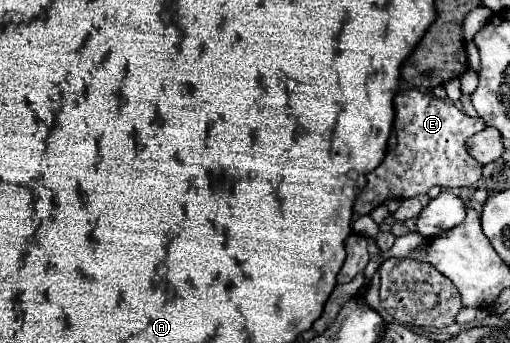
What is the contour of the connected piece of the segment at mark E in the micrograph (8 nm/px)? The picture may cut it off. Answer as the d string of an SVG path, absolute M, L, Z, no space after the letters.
M408 89L408 91L400 91L394 97L394 133L396 133L396 147L390 149L384 157L384 161L366 175L368 183L362 189L362 193L358 195L356 203L354 203L354 213L356 215L368 215L374 207L390 201L390 199L410 199L410 197L418 197L428 193L430 187L438 185L442 189L454 189L454 187L472 187L480 177L482 177L482 165L474 163L474 159L470 159L470 155L466 153L466 139L478 131L482 131L486 125L482 123L482 119L478 117L468 117L464 115L458 107L454 107L454 103L436 99L428 93L422 93L418 89Z

